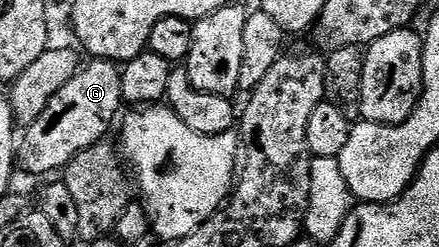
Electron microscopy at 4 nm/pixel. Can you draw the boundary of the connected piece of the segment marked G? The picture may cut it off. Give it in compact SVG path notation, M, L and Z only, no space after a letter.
M100 59L90 60L82 64L77 73L67 83L67 87L59 90L59 95L47 103L47 111L35 119L24 130L25 138L19 141L19 165L29 173L53 173L56 169L64 170L73 162L75 155L93 148L95 145L102 144L109 133L109 128L118 120L117 112L123 108L121 99L121 69L112 61L102 61Z

